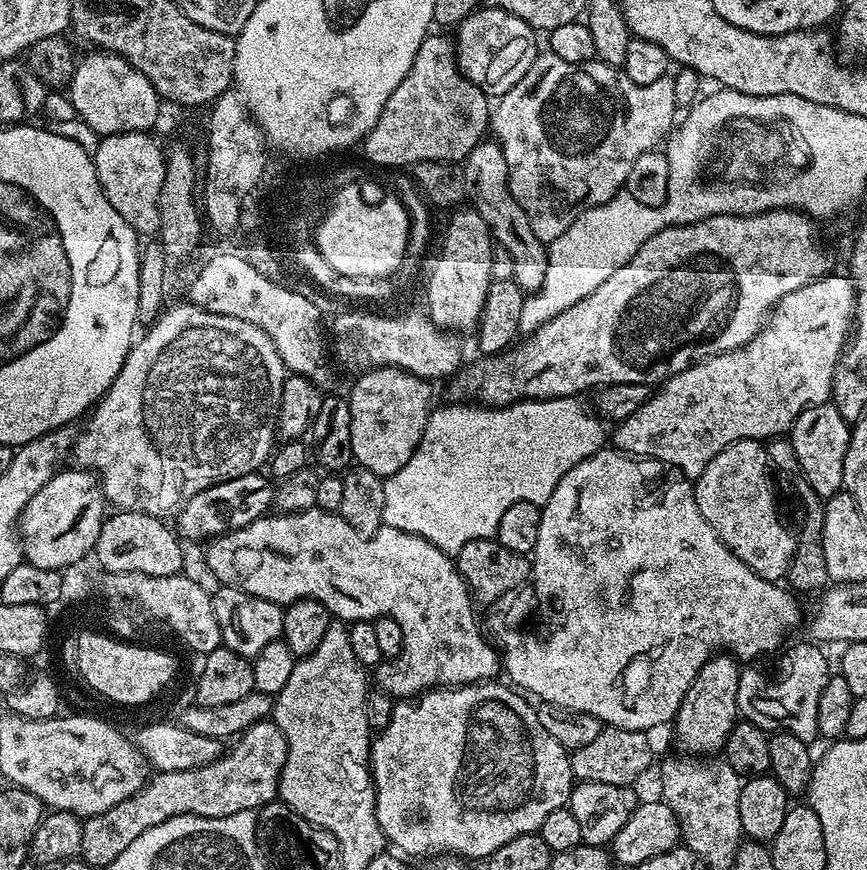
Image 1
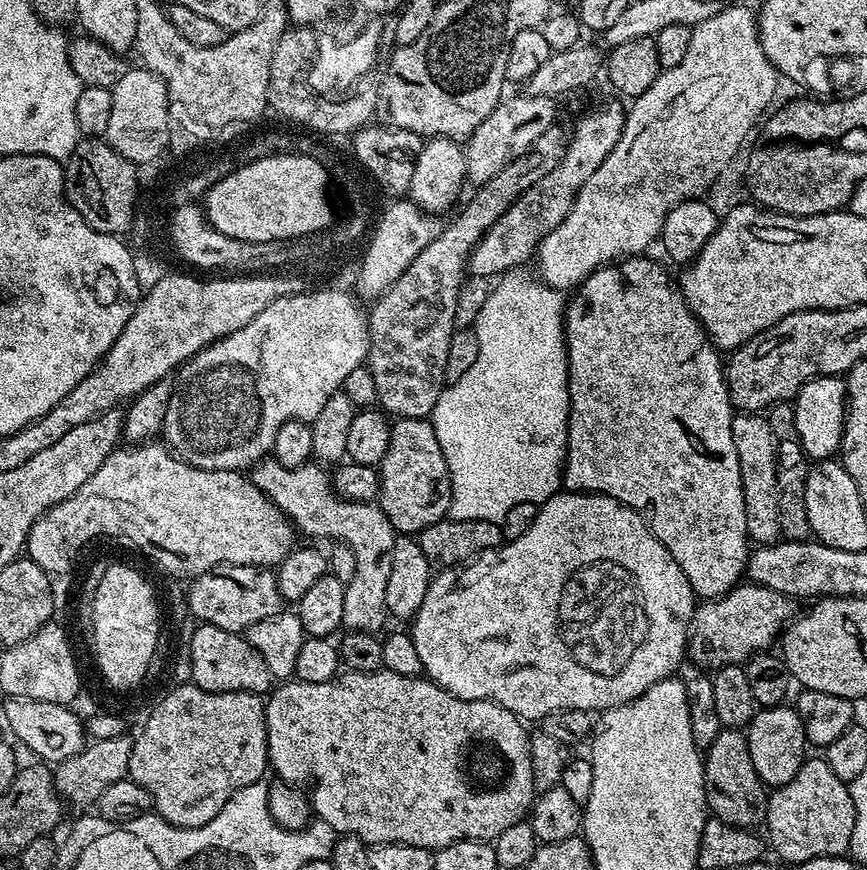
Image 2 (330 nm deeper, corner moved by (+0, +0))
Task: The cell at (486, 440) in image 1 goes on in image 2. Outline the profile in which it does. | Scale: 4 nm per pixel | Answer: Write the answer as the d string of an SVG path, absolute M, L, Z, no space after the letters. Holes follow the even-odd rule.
M513 270L499 277L492 293L486 298L486 306L478 314L474 331L478 338L478 358L474 366L466 370L457 380L451 381L438 398L430 417L434 426L434 434L438 434L438 446L442 446L442 454L448 467L448 482L452 485L452 501L448 507L448 516L453 520L495 520L504 519L510 506L518 506L522 502L541 505L562 488L564 456L568 453L568 408L571 406L568 393L568 345L564 343L564 309L566 296L561 289L554 288L544 280L531 276L528 270Z

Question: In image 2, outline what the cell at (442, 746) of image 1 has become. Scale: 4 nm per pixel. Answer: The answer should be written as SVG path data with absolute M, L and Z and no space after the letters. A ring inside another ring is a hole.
M341 671L326 682L317 684L301 684L299 680L292 678L279 688L271 689L264 706L264 717L268 727L268 763L271 771L277 772L279 779L284 782L291 781L292 764L296 768L308 768L316 781L310 791L310 808L313 813L321 816L323 823L333 833L357 836L369 846L377 844L409 844L435 850L444 848L455 840L483 840L495 841L506 826L514 826L518 821L525 819L526 813L531 809L534 797L538 789L532 773L532 759L530 758L530 732L527 732L520 717L510 710L506 710L501 704L495 704L492 700L463 700L453 692L425 678L415 674L403 676L397 672L349 672Z

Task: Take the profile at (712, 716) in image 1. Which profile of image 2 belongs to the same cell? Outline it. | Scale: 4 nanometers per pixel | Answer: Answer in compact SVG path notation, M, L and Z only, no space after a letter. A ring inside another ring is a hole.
M633 254L588 273L571 293L573 296L570 296L564 309L564 343L568 345L568 393L572 404L568 408L568 453L564 456L562 484L568 490L602 492L637 510L644 510L648 504L646 519L652 533L662 542L662 546L666 546L666 550L670 550L682 574L686 574L693 593L709 601L728 595L741 583L748 567L750 541L746 530L746 502L742 494L738 450L734 450L732 437L734 409L728 398L728 383L724 380L721 353L708 339L708 333L688 309L687 300L674 287L673 281L671 284L667 274L646 257L644 254Z

